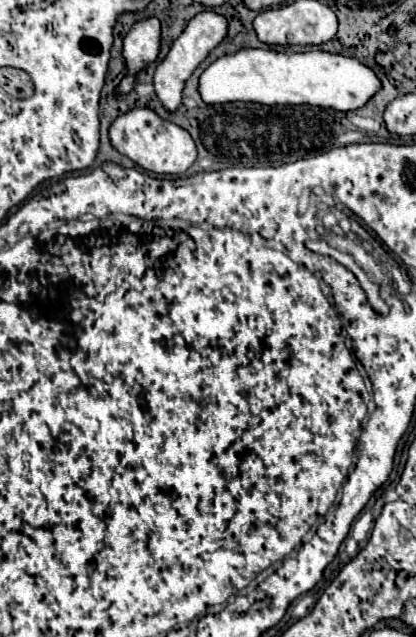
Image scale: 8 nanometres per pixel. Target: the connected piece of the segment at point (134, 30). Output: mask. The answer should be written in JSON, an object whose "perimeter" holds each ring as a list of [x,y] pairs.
{"perimeter":[[[149,17],[149,19],[137,21],[123,39],[123,59],[125,59],[127,73],[115,91],[121,95],[133,91],[137,73],[143,71],[147,65],[155,63],[159,49],[161,49],[159,19]]]}

